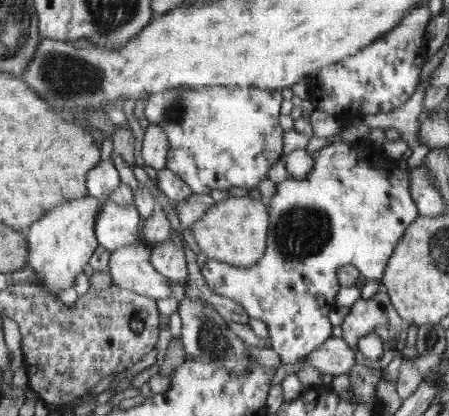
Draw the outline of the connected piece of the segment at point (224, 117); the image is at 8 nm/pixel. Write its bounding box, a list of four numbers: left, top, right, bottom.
[146,86,288,195]

